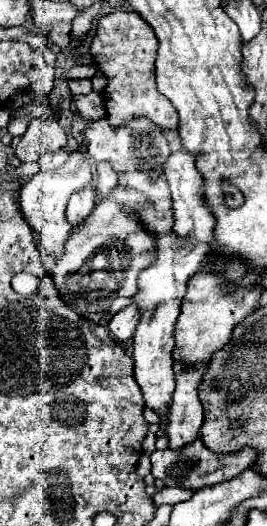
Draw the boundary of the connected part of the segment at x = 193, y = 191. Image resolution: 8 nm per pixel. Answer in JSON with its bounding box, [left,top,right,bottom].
[164,150,214,242]

